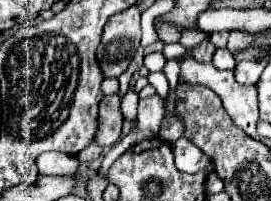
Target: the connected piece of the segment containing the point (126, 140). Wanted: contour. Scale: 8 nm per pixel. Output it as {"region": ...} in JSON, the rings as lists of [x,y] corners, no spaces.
{"region":[[[157,93],[147,97],[147,99],[139,99],[139,109],[137,109],[137,123],[135,127],[131,129],[131,133],[127,137],[123,137],[119,143],[115,143],[111,147],[111,151],[105,155],[101,167],[99,167],[99,175],[103,179],[107,179],[107,171],[109,167],[113,165],[113,161],[117,157],[123,155],[125,149],[133,147],[137,141],[143,141],[143,139],[155,139],[159,129],[161,129],[161,123],[165,119],[165,99],[161,99]]]}

